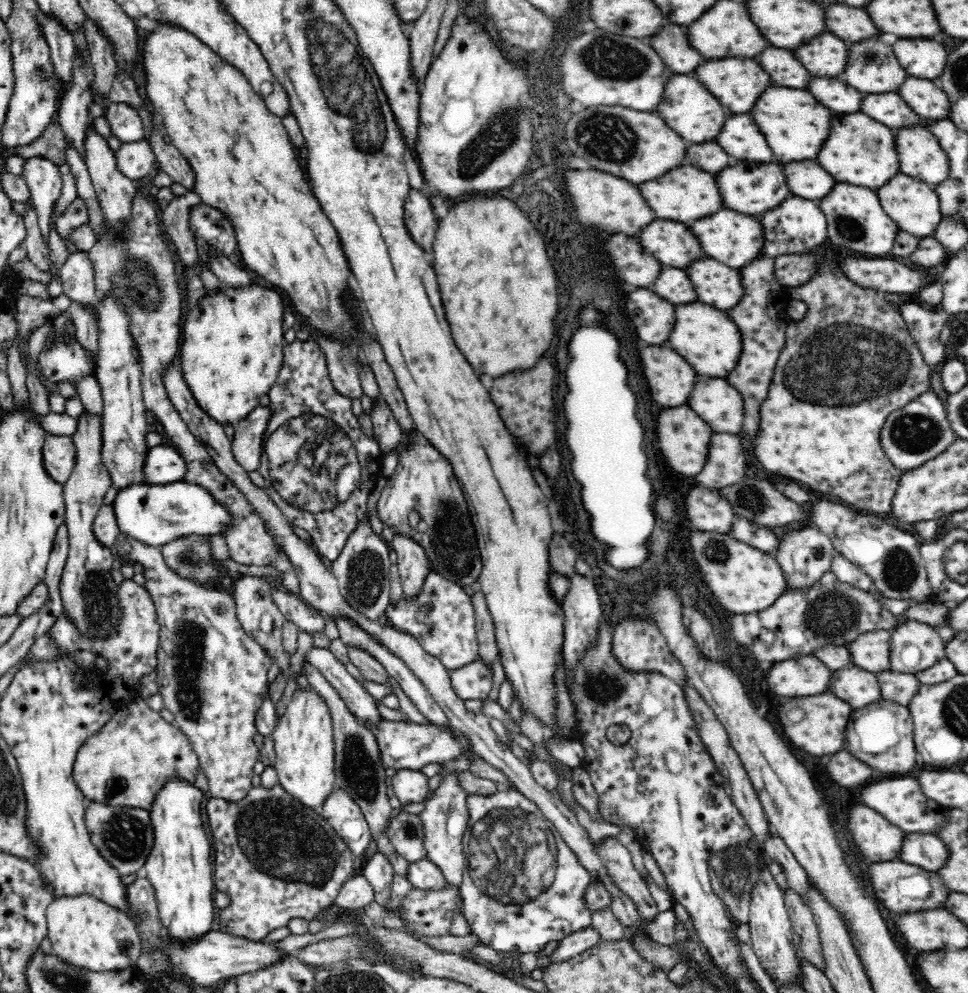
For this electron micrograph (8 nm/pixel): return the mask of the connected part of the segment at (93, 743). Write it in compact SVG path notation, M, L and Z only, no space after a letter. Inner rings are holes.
M138 698L117 711L100 730L79 748L72 768L74 783L87 803L149 811L164 780L170 776L194 782L200 761L188 737Z

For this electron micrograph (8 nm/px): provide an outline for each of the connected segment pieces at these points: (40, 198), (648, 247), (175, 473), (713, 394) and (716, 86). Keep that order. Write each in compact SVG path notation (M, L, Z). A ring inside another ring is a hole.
M33 157L26 159L23 179L29 186L33 206L38 216L38 226L47 241L51 229L51 214L62 194L60 169L46 159Z
M654 220L640 234L638 240L644 252L652 254L660 264L684 268L702 258L700 242L680 222Z
M160 444L148 449L142 471L144 471L144 484L165 485L182 481L186 463L174 447Z
M710 378L710 382L696 388L692 408L714 432L736 434L742 430L744 400L726 380Z
M740 58L706 62L696 68L696 80L700 80L700 84L704 84L706 90L710 90L718 98L718 102L734 114L748 112L758 100L758 96L764 92L764 88L770 86L770 76L754 60L740 60Z

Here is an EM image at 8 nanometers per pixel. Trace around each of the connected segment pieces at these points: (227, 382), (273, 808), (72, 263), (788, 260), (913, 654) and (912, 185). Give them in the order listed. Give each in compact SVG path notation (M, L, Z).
M255 283L242 288L224 286L219 293L210 293L206 298L200 299L194 308L185 311L182 347L179 350L183 377L198 406L220 425L236 427L236 424L261 405L260 398L266 396L276 382L283 366L283 350L286 345L286 329L282 325L284 311L284 300L277 289L273 291Z
M280 784L269 789L262 785L252 787L238 802L212 797L206 804L206 812L214 839L214 884L231 898L230 906L216 910L219 930L228 935L258 942L271 930L286 926L292 918L310 921L321 908L335 902L344 882L352 877L354 854L348 845L322 813L305 807Z
M71 249L67 261L58 274L64 294L70 300L92 304L94 308L97 308L100 293L95 287L95 270L88 250Z
M814 252L799 255L777 256L774 262L774 278L784 287L796 287L806 284L816 270Z
M907 622L891 630L890 666L892 672L915 675L946 658L945 640L934 627Z
M896 174L888 184L878 188L876 192L880 196L880 204L884 212L887 212L888 216L902 228L901 231L914 235L918 239L931 236L943 220L935 187L929 183L906 174Z

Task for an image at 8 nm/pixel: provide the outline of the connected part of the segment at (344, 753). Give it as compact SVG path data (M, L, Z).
M306 662L302 668L302 674L308 679L311 688L326 702L332 715L335 742L335 784L340 790L347 792L360 807L369 824L372 836L376 840L378 852L390 861L395 872L406 877L408 861L396 852L386 836L386 828L388 828L391 817L395 815L395 811L390 807L389 779L386 776L386 768L380 762L376 737L372 735L368 727L364 727L358 722L358 718L349 712L338 691L324 679L324 675L318 669Z

